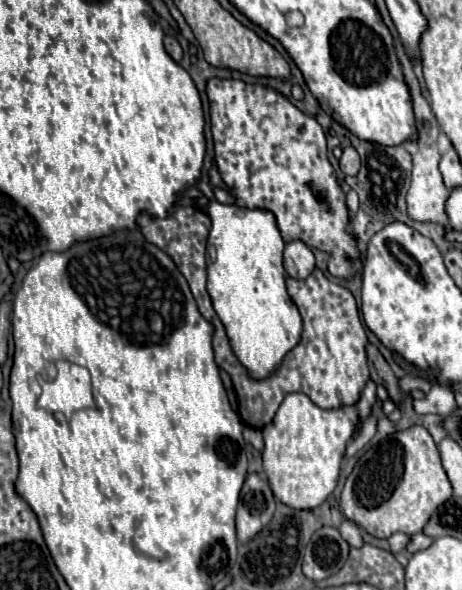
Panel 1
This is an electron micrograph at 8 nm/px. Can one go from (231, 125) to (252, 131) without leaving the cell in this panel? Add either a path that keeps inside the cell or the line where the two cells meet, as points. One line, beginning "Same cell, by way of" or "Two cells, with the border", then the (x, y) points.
Same cell, by way of (238, 116), (246, 118)

